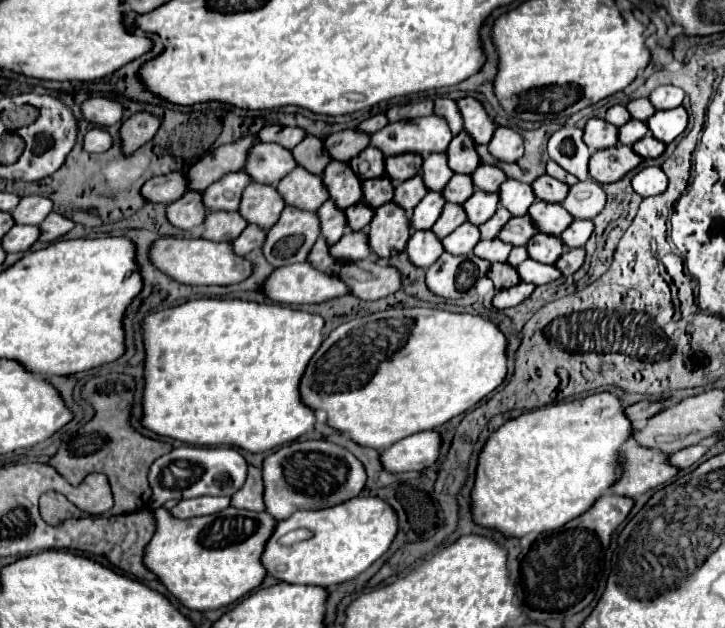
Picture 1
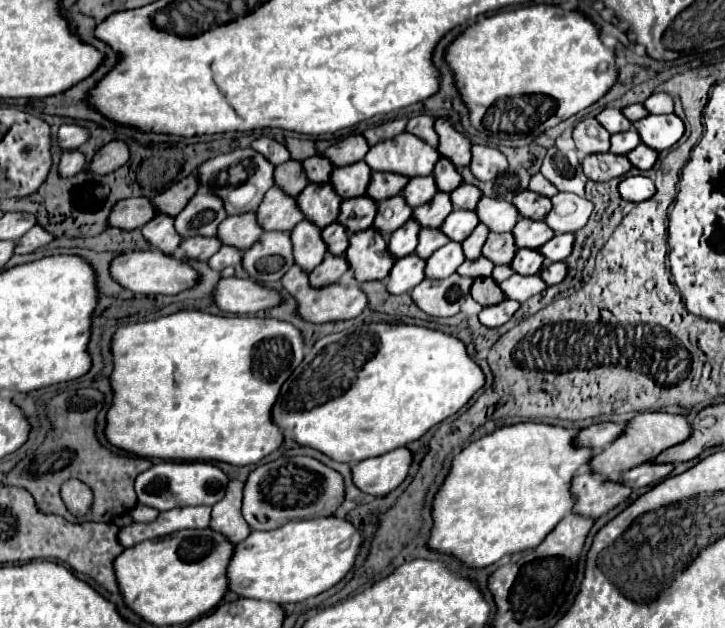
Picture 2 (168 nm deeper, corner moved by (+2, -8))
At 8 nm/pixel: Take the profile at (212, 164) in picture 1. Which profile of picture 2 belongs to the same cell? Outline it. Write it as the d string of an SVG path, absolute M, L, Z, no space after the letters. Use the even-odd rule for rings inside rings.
M191 174L183 180L179 180L177 184L173 184L171 188L167 188L165 192L153 196L151 200L153 200L153 206L157 208L157 214L177 216L195 192L197 192L197 178Z

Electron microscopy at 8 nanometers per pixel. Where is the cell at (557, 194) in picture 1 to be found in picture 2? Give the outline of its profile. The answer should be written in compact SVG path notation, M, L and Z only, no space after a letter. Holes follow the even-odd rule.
M519 192L513 198L513 206L517 208L519 216L523 218L531 218L531 220L545 220L549 208L551 208L551 200L545 196L539 196L535 192Z

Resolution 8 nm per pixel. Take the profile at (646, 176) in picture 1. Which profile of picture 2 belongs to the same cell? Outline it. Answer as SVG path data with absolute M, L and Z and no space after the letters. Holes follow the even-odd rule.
M631 176L631 178L621 180L617 190L623 200L637 204L637 202L643 202L655 194L655 184L647 176Z

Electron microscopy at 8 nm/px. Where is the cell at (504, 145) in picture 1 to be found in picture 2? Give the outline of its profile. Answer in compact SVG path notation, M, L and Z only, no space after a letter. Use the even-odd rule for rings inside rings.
M471 146L471 162L469 168L473 176L481 182L497 178L507 168L507 158L497 150L489 146Z

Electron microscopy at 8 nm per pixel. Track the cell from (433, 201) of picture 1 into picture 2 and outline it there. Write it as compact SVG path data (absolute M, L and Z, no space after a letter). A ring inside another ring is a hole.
M407 220L399 230L395 230L389 238L389 254L399 260L401 256L409 256L415 246L417 246L417 234L419 234L419 224L415 220Z

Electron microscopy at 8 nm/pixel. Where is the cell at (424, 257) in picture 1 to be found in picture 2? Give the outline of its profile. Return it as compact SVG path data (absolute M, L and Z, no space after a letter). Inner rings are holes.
M415 254L397 260L389 272L387 292L391 294L411 292L423 280L423 270L425 270L425 260L417 258Z

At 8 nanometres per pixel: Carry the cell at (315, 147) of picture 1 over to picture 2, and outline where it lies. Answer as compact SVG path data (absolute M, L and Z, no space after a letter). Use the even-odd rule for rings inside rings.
M295 160L277 166L273 176L275 176L275 186L279 186L283 192L289 192L289 196L299 196L299 192L309 184L301 168L301 162Z

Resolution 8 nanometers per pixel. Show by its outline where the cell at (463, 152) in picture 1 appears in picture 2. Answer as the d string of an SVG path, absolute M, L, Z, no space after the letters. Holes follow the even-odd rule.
M439 158L439 162L435 164L433 178L439 192L453 192L461 184L461 176L457 168L449 160L443 160L443 158Z

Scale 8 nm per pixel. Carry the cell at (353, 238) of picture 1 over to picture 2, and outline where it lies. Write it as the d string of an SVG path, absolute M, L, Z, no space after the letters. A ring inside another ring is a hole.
M325 254L325 260L309 272L309 284L313 284L313 288L323 288L323 284L335 284L337 278L347 270L349 266L343 256Z

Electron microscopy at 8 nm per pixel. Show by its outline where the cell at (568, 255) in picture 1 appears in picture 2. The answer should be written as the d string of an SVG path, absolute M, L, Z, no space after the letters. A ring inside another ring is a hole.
M553 262L553 264L545 264L539 272L541 280L545 280L547 286L553 286L553 284L559 284L567 274L567 266L565 262Z

